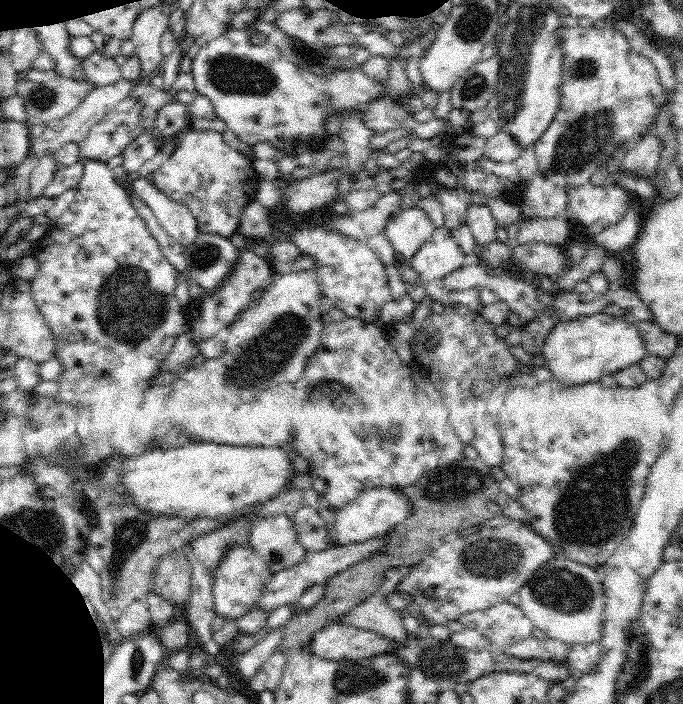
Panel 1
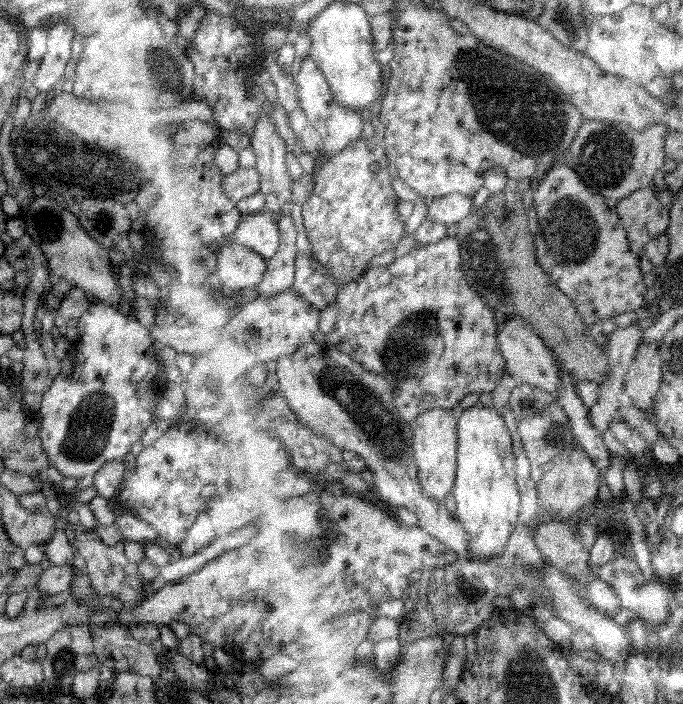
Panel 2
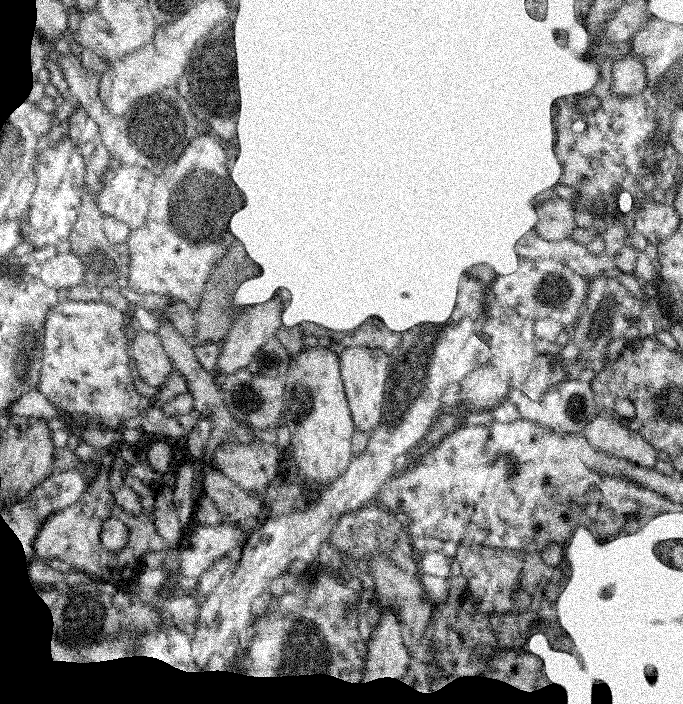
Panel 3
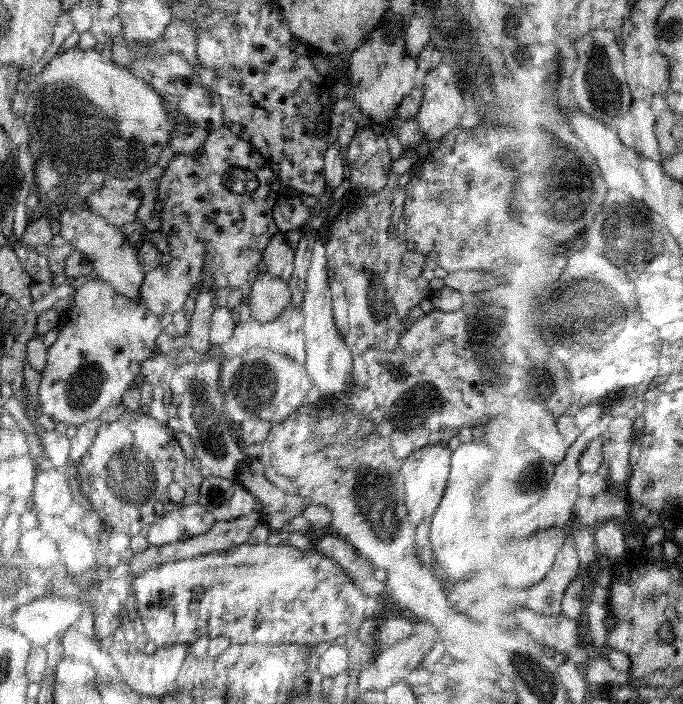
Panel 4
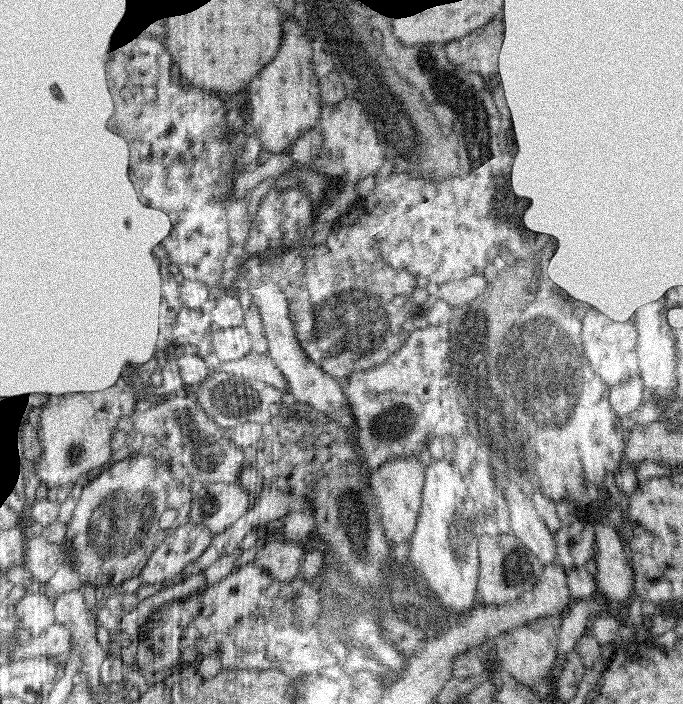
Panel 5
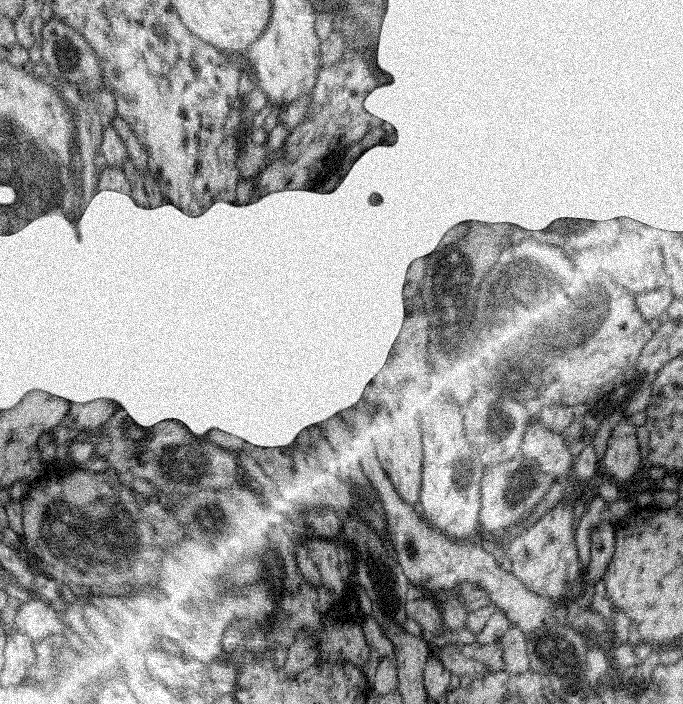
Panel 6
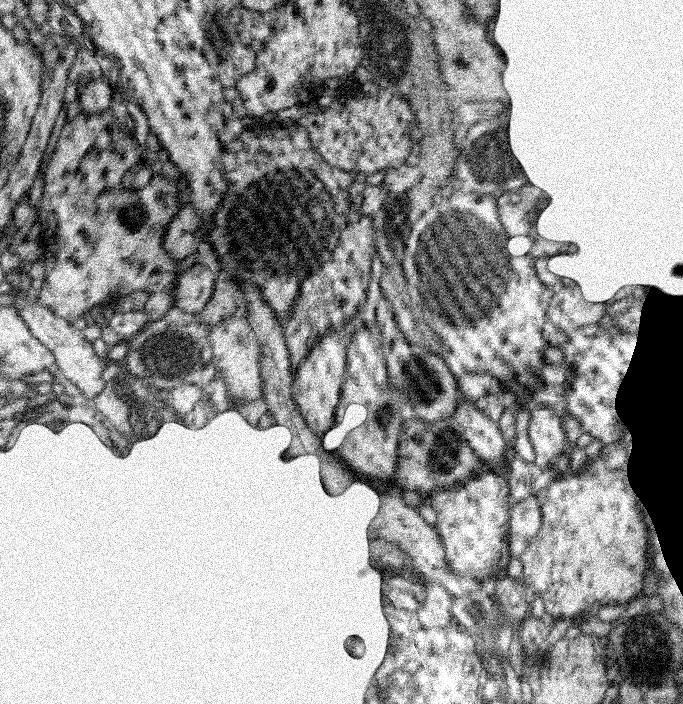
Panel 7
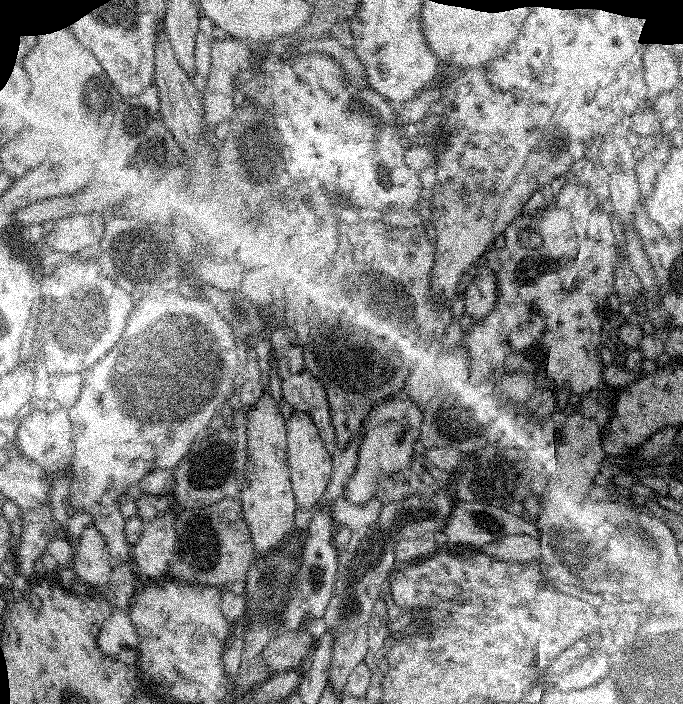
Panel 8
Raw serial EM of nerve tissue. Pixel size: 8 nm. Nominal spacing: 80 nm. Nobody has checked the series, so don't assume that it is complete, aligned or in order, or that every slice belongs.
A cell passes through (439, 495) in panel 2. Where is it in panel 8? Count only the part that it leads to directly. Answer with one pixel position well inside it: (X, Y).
(310, 466)

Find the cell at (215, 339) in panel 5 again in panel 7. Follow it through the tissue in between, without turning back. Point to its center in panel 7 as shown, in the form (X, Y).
(196, 285)

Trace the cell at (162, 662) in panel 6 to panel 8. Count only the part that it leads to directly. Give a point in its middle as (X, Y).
(593, 668)

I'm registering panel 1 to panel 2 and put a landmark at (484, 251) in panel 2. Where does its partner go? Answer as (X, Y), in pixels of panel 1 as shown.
(455, 486)

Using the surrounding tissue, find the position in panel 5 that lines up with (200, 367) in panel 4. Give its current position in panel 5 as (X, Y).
(179, 400)

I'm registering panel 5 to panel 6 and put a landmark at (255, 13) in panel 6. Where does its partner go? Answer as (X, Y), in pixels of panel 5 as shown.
(257, 40)

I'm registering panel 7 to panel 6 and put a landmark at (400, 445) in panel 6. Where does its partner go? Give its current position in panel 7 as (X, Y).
(319, 385)

